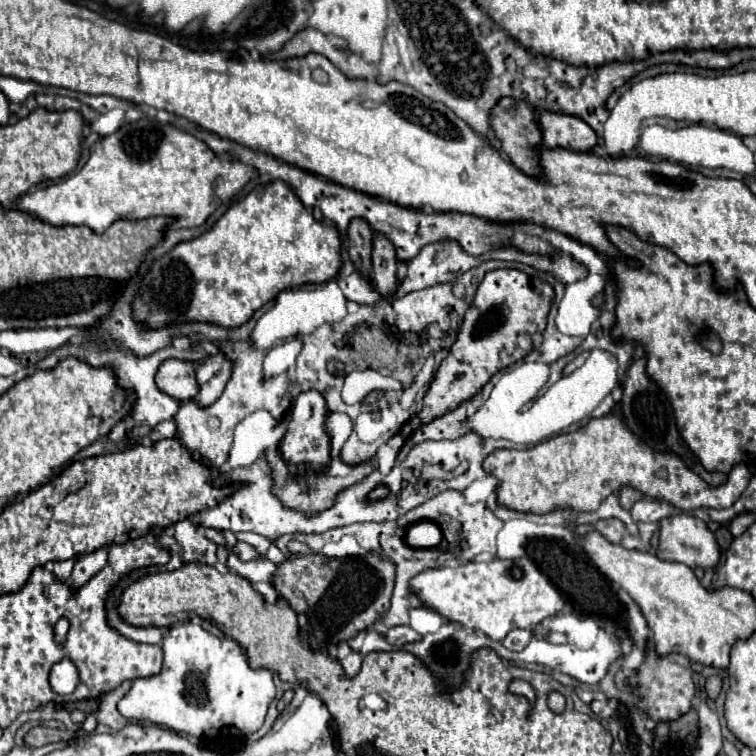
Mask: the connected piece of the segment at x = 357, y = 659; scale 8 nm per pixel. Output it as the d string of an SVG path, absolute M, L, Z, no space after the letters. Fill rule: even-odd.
M352 652L350 656L346 656L346 658L342 660L344 676L346 676L346 678L356 676L356 674L358 674L358 670L360 670L360 664L362 664L362 656L360 656L358 652Z

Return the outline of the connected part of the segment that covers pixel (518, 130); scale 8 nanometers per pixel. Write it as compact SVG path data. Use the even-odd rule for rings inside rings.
M502 98L494 110L492 110L492 130L496 134L496 138L502 144L504 154L510 158L510 162L522 170L526 176L540 176L542 174L542 166L540 166L540 156L538 150L542 148L542 134L540 134L540 126L536 126L536 114L530 110L530 106L526 102L516 102L512 98Z

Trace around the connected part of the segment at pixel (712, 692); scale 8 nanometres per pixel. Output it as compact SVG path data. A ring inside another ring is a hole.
M710 676L706 680L706 692L708 692L708 696L712 700L716 700L716 696L720 694L720 690L722 690L722 676Z

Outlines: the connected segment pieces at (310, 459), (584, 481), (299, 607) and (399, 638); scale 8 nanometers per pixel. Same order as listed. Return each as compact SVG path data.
M304 392L296 398L296 408L288 418L288 428L286 428L286 436L280 444L280 452L282 458L290 464L290 466L310 466L312 472L320 472L328 466L330 462L330 436L326 432L326 416L330 414L324 398L320 392Z
M620 414L592 418L576 432L552 436L526 450L494 450L486 456L484 470L498 478L496 496L500 506L532 514L548 514L552 510L594 512L606 496L622 486L632 486L682 510L730 508L752 478L748 468L738 464L728 474L726 484L710 488L678 456L654 452L638 440Z
M372 552L364 558L326 558L320 554L294 556L278 566L272 586L280 600L298 614L308 616L312 626L308 632L312 650L326 650L330 644L338 646L358 632L368 630L388 612L394 588L394 564Z
M396 626L396 628L390 628L388 634L386 634L386 640L394 646L402 646L402 644L408 644L408 642L418 642L420 638L422 638L422 634L418 634L410 626Z

